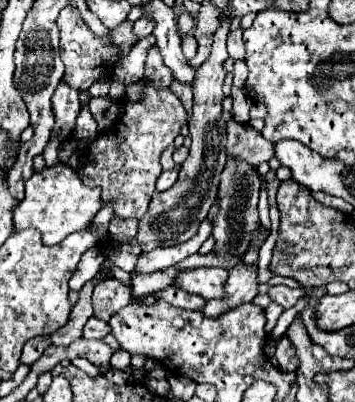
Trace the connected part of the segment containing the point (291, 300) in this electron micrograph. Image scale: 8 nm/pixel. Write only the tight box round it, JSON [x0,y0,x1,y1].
[269,286,307,310]

